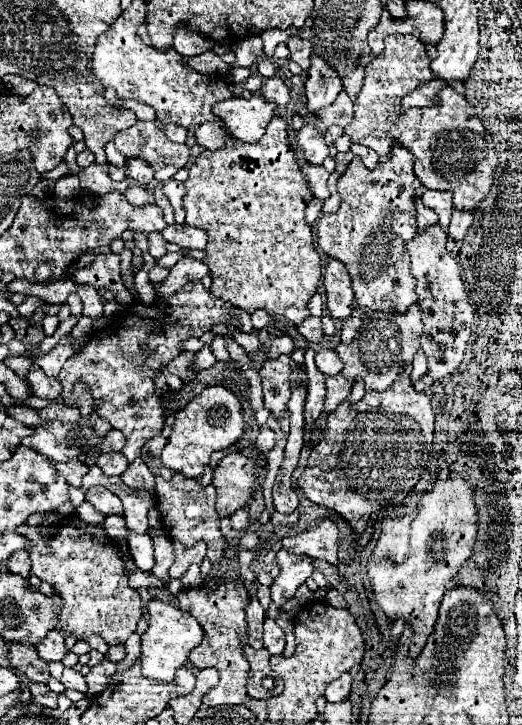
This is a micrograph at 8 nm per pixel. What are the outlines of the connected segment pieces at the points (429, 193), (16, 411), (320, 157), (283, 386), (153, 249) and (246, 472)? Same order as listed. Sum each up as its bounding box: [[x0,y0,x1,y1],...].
[[423,190,453,230],[7,406,39,424],[297,124,329,164],[259,354,291,420],[147,232,167,260],[213,452,259,518]]

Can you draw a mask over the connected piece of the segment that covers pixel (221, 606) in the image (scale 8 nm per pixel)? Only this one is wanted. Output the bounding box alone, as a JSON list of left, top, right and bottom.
[175,586,251,706]

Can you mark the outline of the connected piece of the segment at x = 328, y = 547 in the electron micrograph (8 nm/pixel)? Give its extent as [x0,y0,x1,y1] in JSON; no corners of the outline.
[282,520,337,564]

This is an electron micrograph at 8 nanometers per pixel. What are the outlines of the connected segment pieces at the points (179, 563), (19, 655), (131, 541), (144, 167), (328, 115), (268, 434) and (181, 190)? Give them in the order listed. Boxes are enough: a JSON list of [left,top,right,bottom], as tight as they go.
[[169,542,207,578],[9,644,49,682],[127,532,155,570],[127,158,153,186],[317,90,353,128],[255,426,275,460],[163,180,185,222]]

